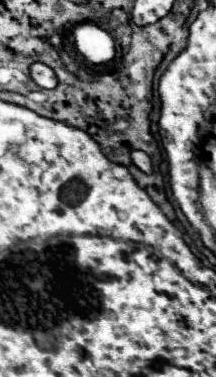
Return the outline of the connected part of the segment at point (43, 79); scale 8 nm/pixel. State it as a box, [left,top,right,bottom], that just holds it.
[29,63,57,89]

